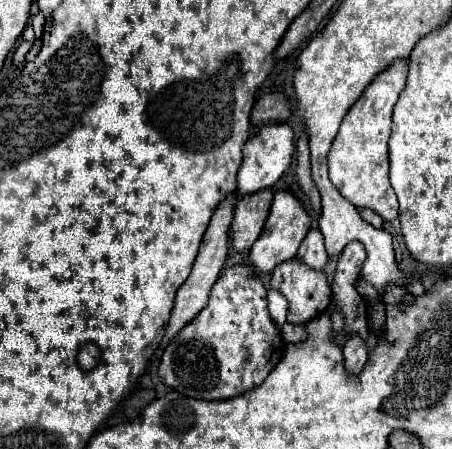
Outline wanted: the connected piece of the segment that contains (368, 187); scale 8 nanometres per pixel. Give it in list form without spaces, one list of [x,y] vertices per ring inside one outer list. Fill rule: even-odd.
[[[395,63],[395,67],[387,69],[379,79],[363,91],[355,107],[343,117],[339,133],[331,143],[331,151],[327,155],[329,179],[337,187],[337,191],[351,201],[355,207],[373,209],[383,217],[383,221],[393,221],[399,215],[397,195],[389,183],[389,153],[387,141],[391,135],[391,115],[393,107],[399,101],[399,95],[405,89],[407,79],[407,63]]]

